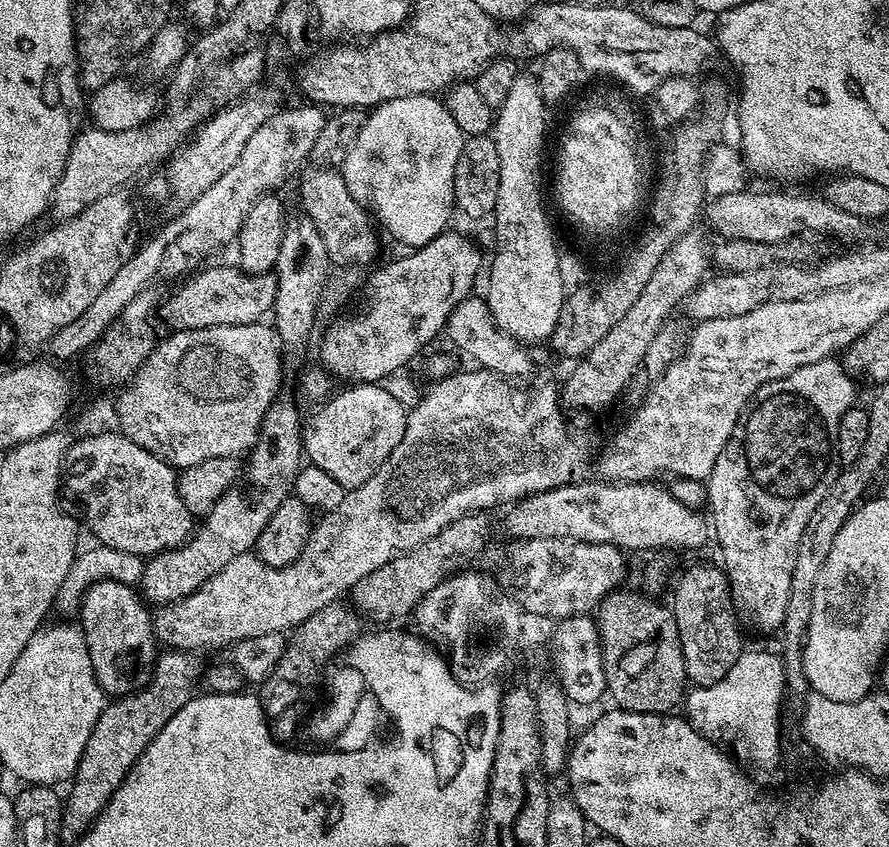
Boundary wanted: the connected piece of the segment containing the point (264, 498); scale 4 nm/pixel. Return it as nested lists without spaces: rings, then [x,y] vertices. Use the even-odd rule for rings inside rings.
[[[273,404],[260,424],[255,446],[247,453],[244,485],[242,480],[239,486],[228,488],[222,498],[218,498],[216,505],[203,517],[204,528],[197,527],[187,543],[169,552],[159,552],[145,563],[144,574],[138,583],[143,599],[153,600],[156,606],[175,604],[198,591],[214,574],[224,569],[226,562],[244,552],[252,552],[274,510],[282,506],[287,496],[293,495],[296,476],[302,467],[300,456],[302,460],[304,455],[299,410],[292,404]]]

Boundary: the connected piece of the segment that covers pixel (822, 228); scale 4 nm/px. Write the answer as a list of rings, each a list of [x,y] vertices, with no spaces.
[[[751,192],[722,194],[711,197],[706,208],[708,224],[724,240],[745,240],[775,246],[783,240],[813,232],[816,236],[860,236],[866,228],[865,221],[838,210],[823,195],[795,196],[792,192]]]

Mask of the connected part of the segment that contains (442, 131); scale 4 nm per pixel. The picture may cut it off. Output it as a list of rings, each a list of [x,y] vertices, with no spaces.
[[[435,95],[394,98],[379,104],[365,115],[362,134],[358,134],[358,142],[354,142],[344,159],[342,175],[346,190],[350,190],[354,202],[361,204],[365,212],[375,219],[377,216],[385,230],[405,244],[405,249],[421,248],[449,227],[448,219],[456,208],[454,174],[465,139],[466,135],[459,129],[445,101]]]

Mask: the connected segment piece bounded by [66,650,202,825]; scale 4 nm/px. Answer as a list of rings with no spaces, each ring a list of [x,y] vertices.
[[[165,651],[152,669],[152,679],[143,688],[105,703],[86,742],[86,750],[82,750],[76,774],[70,781],[72,789],[68,792],[68,800],[66,796],[67,815],[69,812],[78,823],[84,825],[99,816],[149,742],[163,730],[170,718],[174,718],[178,710],[182,710],[182,706],[193,700],[197,691],[195,688],[202,680],[202,663],[198,657],[196,652]]]

